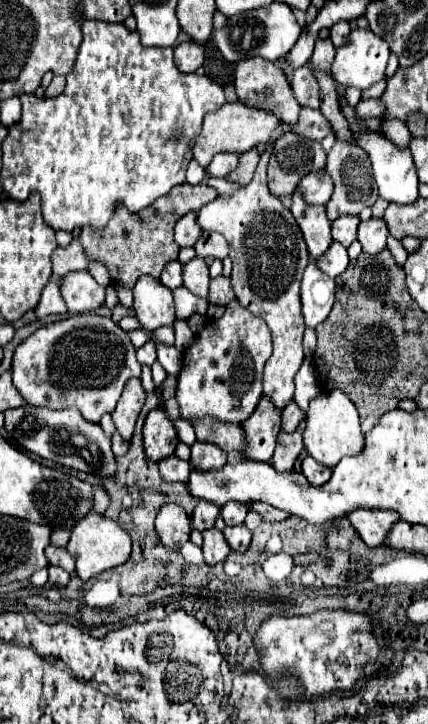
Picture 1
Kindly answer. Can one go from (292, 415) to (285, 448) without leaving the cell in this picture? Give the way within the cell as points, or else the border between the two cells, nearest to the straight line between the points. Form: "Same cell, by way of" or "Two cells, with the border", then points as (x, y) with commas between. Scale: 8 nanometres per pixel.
Two cells, with the border (281, 430), (287, 433), (294, 432), (296, 430), (296, 427), (298, 427), (298, 425), (300, 424), (300, 421), (305, 420)

